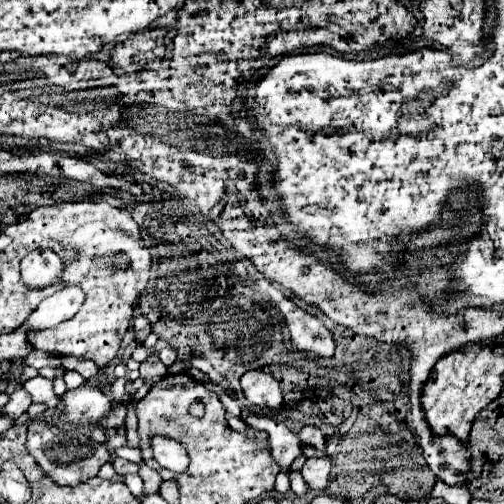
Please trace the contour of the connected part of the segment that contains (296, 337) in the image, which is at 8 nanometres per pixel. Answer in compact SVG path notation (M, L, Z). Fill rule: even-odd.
M295 307L285 315L285 325L295 351L309 353L319 359L333 357L335 341L331 337L331 331L317 317Z

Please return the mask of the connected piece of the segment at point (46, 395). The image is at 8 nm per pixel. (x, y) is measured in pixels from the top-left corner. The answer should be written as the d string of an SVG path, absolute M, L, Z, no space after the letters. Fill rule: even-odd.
M33 377L23 383L23 389L29 393L33 403L43 403L47 409L55 409L59 403L59 395L53 393L53 381L43 377Z

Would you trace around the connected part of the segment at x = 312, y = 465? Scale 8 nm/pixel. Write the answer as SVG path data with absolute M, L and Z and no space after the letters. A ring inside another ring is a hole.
M311 457L305 461L301 475L307 483L307 487L315 493L323 493L329 485L329 473L331 473L331 459L329 457Z

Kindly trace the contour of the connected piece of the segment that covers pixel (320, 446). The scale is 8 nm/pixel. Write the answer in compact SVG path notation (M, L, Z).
M307 425L297 435L299 435L299 441L301 441L303 447L311 447L315 451L323 451L325 449L325 435L315 427Z

